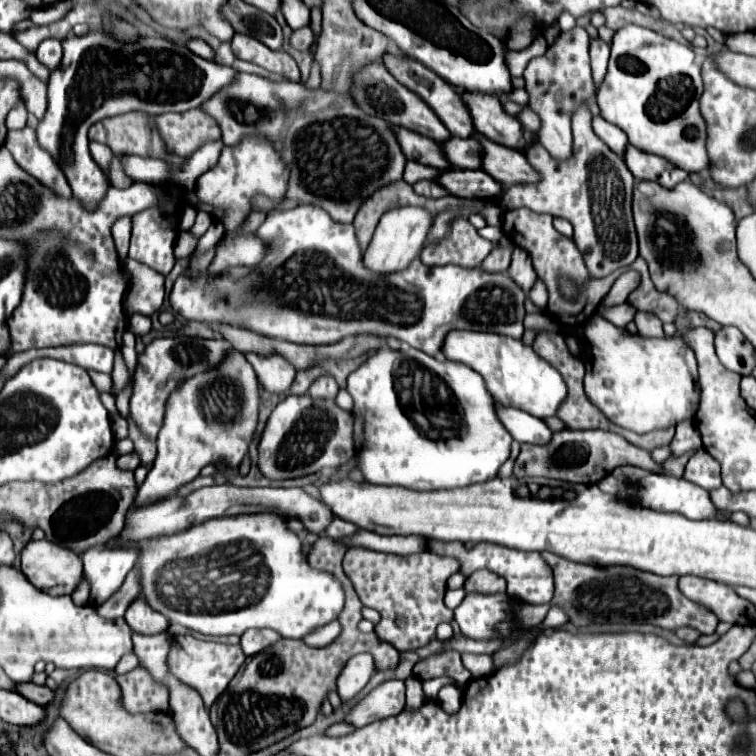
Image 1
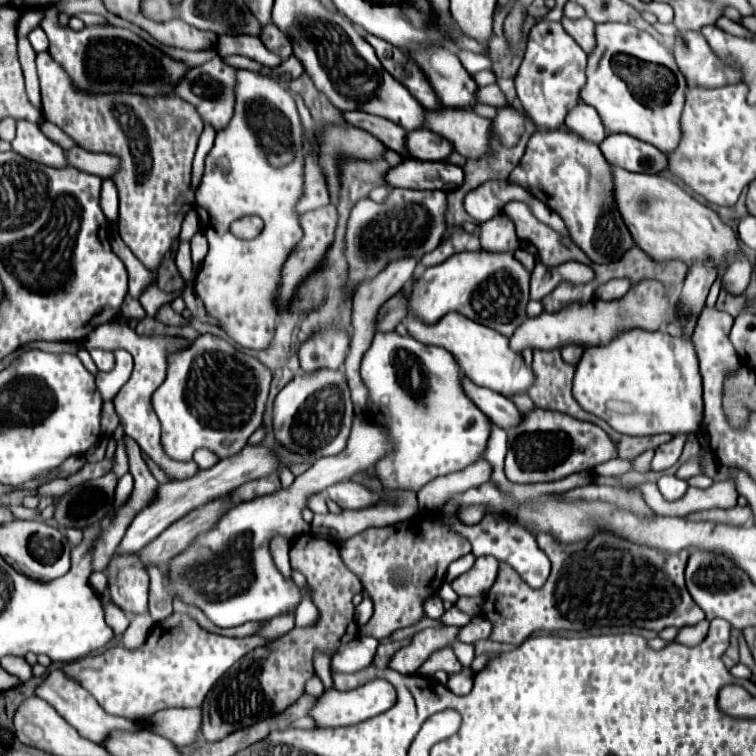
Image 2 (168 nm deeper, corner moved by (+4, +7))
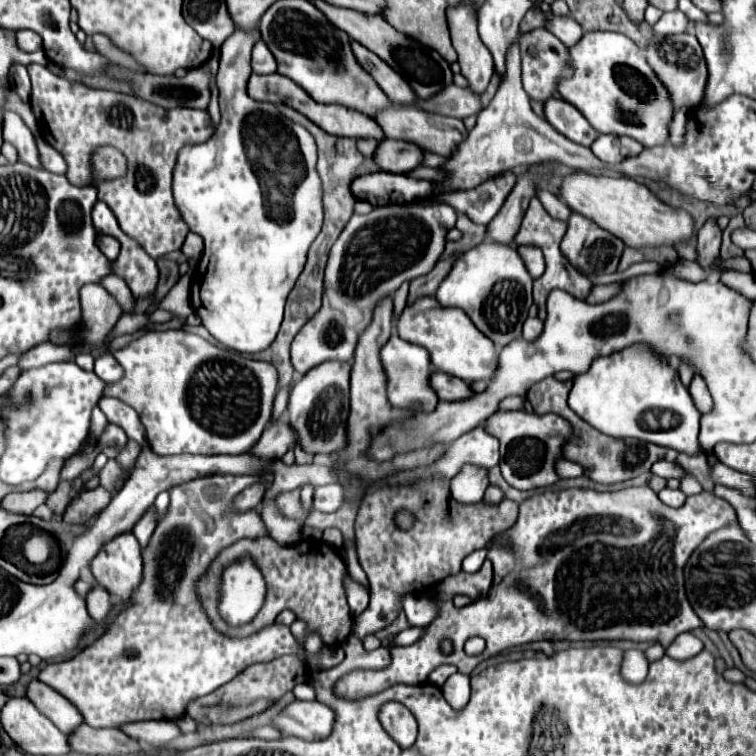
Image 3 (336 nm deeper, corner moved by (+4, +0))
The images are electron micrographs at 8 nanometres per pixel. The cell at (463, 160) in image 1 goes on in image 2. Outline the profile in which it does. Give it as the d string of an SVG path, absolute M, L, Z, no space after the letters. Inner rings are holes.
M429 129L411 131L405 139L407 155L419 161L445 161L453 151L451 143L439 135L433 135Z

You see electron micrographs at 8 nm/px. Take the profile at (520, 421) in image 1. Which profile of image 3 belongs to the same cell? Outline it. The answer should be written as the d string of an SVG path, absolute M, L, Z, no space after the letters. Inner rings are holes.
M435 372L435 390L439 390L439 398L447 402L457 402L457 400L467 400L475 396L471 386L451 374Z

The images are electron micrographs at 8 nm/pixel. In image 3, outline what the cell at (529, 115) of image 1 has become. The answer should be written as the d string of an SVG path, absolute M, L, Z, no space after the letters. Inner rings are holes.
M451 86L451 90L443 90L443 94L439 94L439 98L431 98L431 102L417 100L417 106L427 112L455 116L455 118L467 118L471 114L479 114L483 108L479 94L459 86Z

